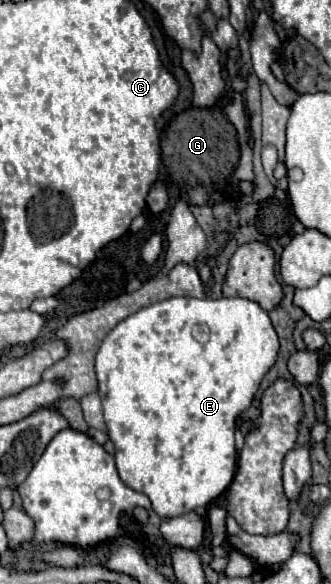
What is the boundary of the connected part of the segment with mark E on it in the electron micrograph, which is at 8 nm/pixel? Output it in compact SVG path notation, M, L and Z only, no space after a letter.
M174 296L128 316L104 338L96 354L96 374L98 374L98 394L102 398L108 436L116 448L116 454L114 454L116 466L124 484L138 492L144 492L150 498L152 508L158 516L168 518L168 516L180 516L198 508L206 508L230 486L234 478L234 470L236 470L236 446L234 446L236 416L244 412L246 408L250 408L252 398L264 374L276 362L276 354L278 354L278 336L274 332L274 326L266 310L262 310L256 302L246 300L246 298L218 298L218 300L204 298L202 300L202 298L190 298L190 296Z

